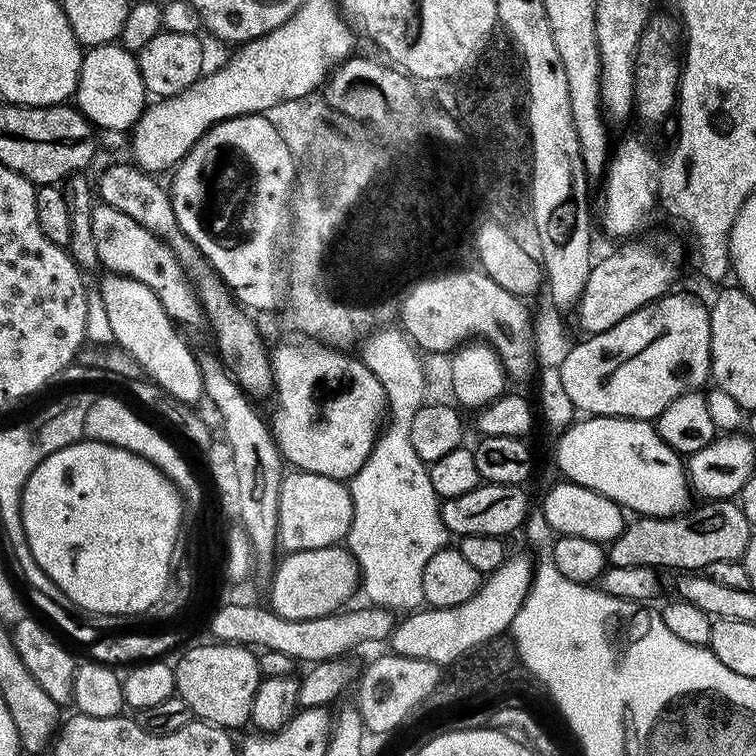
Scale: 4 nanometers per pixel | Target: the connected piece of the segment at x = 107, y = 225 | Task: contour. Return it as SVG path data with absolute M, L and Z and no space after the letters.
M100 202L92 209L94 243L98 250L98 258L109 273L117 276L129 276L138 282L148 284L150 290L158 296L162 306L177 325L185 324L188 328L196 328L205 323L203 307L186 275L183 264L176 258L176 253L161 237L146 230L130 214L122 214L122 210L112 208Z

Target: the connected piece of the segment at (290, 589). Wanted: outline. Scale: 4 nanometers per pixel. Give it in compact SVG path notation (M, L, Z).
M344 546L319 548L318 550L298 550L287 553L275 565L275 573L270 580L272 601L270 607L287 620L305 620L319 616L331 616L344 604L361 583L360 567L351 552Z

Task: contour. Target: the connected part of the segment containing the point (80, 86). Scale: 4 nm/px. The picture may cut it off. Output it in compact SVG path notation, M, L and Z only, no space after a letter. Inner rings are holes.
M110 42L89 47L80 64L74 100L79 110L95 127L129 131L148 104L148 91L142 82L137 57L121 45Z

